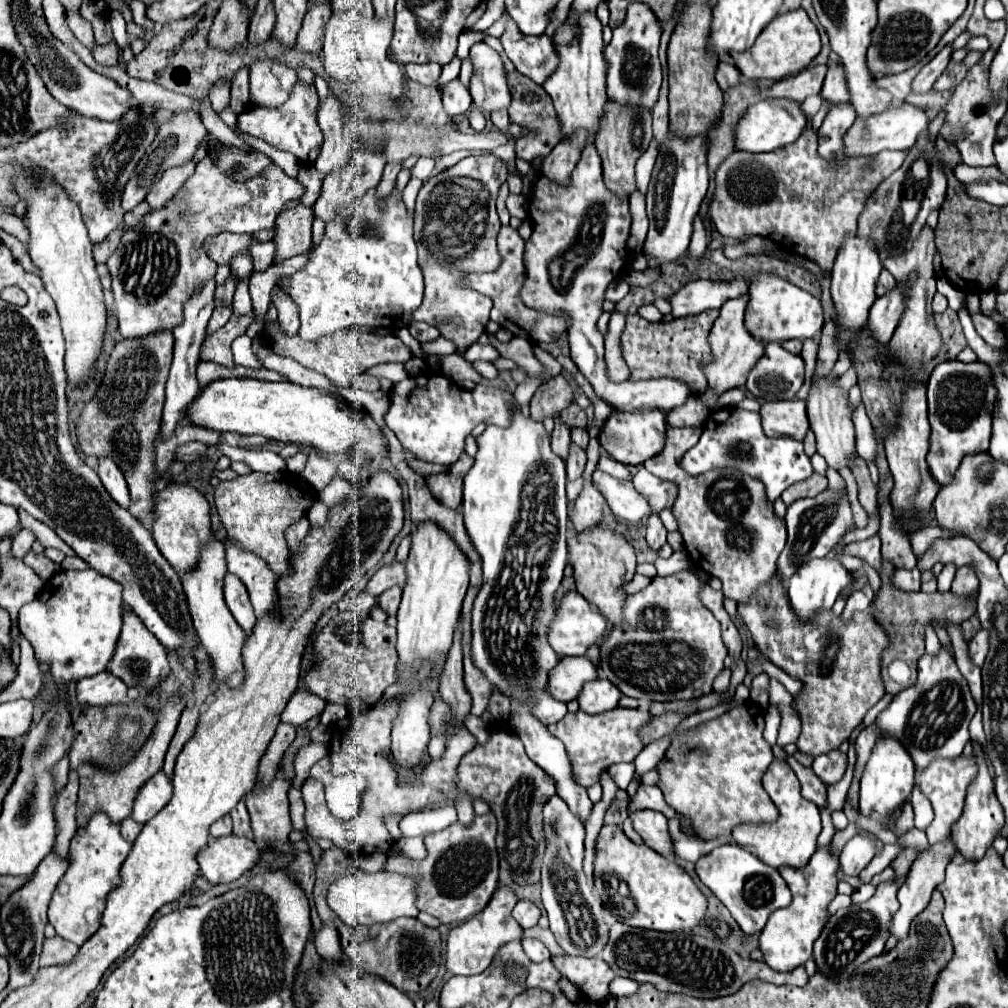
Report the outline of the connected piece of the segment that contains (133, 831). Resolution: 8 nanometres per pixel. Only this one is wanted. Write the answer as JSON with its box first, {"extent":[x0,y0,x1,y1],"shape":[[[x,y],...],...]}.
{"extent":[120,819,142,843],"shape":[[[134,819],[124,821],[124,825],[120,827],[120,833],[124,835],[124,839],[126,839],[128,843],[134,843],[134,841],[136,841],[136,837],[140,835],[141,831],[142,825],[136,825],[136,821],[134,821]]]}

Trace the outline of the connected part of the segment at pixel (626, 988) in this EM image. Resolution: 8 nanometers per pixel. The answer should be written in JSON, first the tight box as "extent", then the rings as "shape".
{"extent":[610,977,638,995],"shape":[[[616,977],[612,983],[610,983],[610,993],[612,995],[630,995],[638,989],[638,983],[634,979],[626,979],[626,977]]]}

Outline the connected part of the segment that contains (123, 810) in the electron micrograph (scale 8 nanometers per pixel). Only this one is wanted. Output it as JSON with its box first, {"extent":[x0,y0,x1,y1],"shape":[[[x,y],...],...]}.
{"extent":[76,691,182,829],"shape":[[[150,691],[144,701],[150,707],[154,707],[160,717],[158,717],[158,725],[156,725],[154,733],[144,743],[144,747],[136,753],[136,757],[124,769],[114,771],[114,773],[102,771],[102,769],[92,767],[92,765],[80,765],[80,769],[78,769],[78,775],[80,775],[80,791],[78,791],[78,813],[76,813],[78,829],[84,829],[86,823],[88,823],[88,819],[96,811],[104,811],[112,819],[112,823],[120,825],[124,819],[128,819],[132,815],[134,799],[136,799],[140,787],[162,769],[166,749],[168,749],[170,739],[172,739],[172,735],[176,731],[176,725],[178,725],[178,717],[180,717],[180,711],[182,711],[182,703],[180,703],[180,699],[174,699],[166,707],[158,707],[156,697],[154,697],[154,691]]]}

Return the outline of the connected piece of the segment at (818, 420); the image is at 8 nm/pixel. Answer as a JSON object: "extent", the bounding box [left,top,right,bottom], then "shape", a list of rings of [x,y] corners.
{"extent":[806,375,858,471],"shape":[[[832,375],[828,381],[818,383],[818,387],[812,387],[806,399],[808,405],[808,419],[810,419],[810,429],[816,435],[816,445],[820,455],[828,461],[832,469],[850,469],[852,471],[852,461],[858,457],[856,453],[856,435],[854,435],[854,425],[852,425],[852,415],[848,409],[848,399],[842,395],[832,385]]]}

